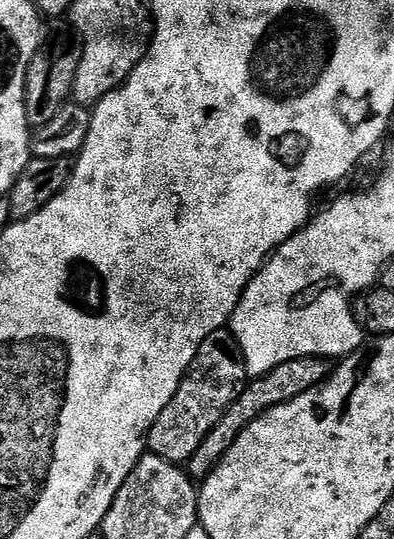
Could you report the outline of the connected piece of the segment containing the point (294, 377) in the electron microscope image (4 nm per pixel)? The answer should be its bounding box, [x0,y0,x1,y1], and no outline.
[186,357,330,482]

